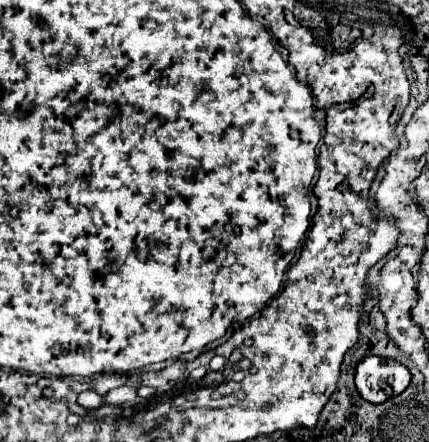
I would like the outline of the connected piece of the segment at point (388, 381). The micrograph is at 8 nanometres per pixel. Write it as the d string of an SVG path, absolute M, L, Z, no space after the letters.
M366 357L356 367L356 389L368 403L384 403L410 385L410 371L392 359Z

